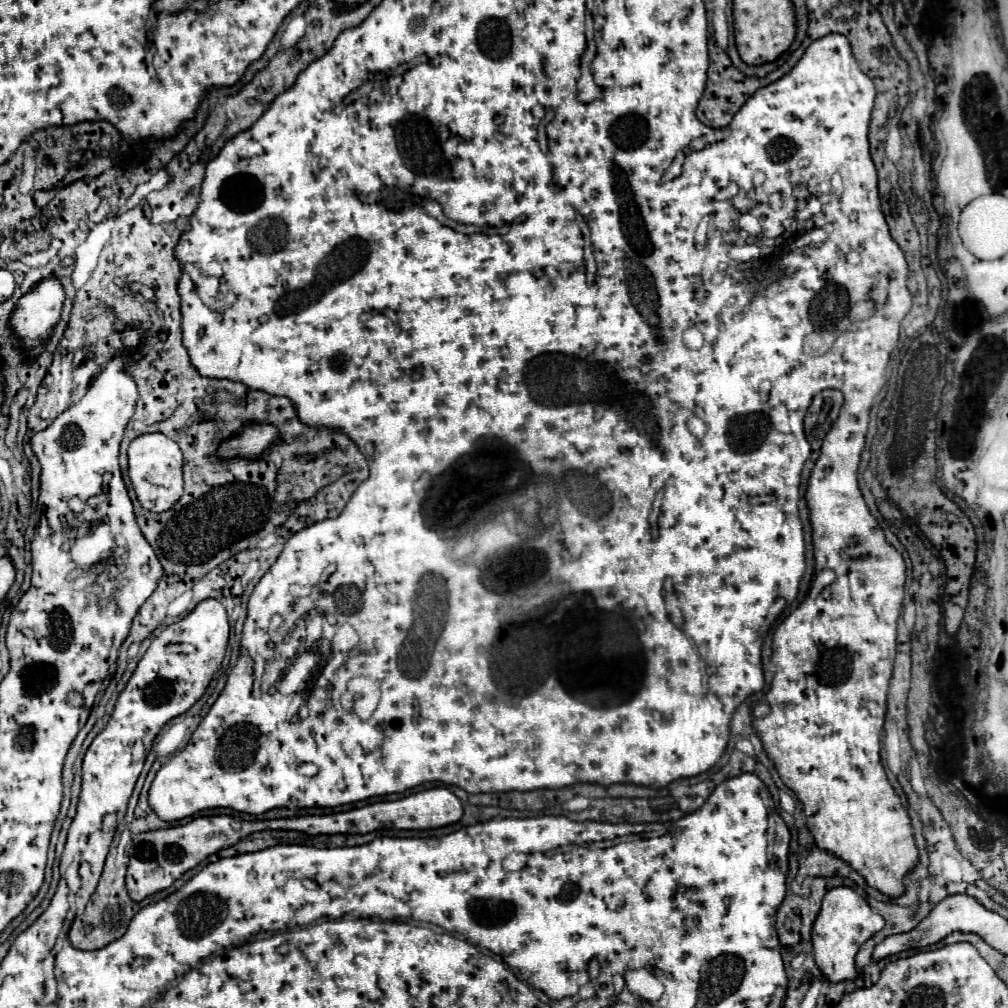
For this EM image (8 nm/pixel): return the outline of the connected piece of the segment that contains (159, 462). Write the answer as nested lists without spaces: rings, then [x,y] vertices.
[[[142,434],[128,448],[128,478],[142,508],[150,512],[170,510],[182,496],[182,452],[174,440],[164,434]]]

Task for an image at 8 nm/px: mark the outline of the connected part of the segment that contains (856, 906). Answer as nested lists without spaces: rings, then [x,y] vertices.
[[[852,888],[828,890],[813,924],[811,939],[814,946],[814,960],[822,970],[822,974],[832,982],[854,980],[858,976],[858,970],[854,966],[856,952],[872,934],[876,934],[884,926],[885,921],[882,916],[876,910],[872,910],[868,902]]]

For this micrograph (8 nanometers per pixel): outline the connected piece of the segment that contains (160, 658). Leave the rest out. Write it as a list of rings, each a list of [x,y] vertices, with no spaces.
[[[214,598],[200,602],[188,616],[164,628],[162,634],[152,640],[126,688],[120,692],[110,722],[90,744],[82,764],[78,812],[70,824],[66,848],[60,858],[60,862],[72,862],[76,856],[80,858],[78,872],[82,884],[76,896],[84,898],[76,898],[76,914],[85,910],[88,898],[100,880],[118,820],[126,812],[128,798],[142,772],[144,758],[150,752],[156,734],[168,720],[192,708],[192,704],[206,692],[208,684],[220,670],[228,646],[228,630],[226,610]]]

